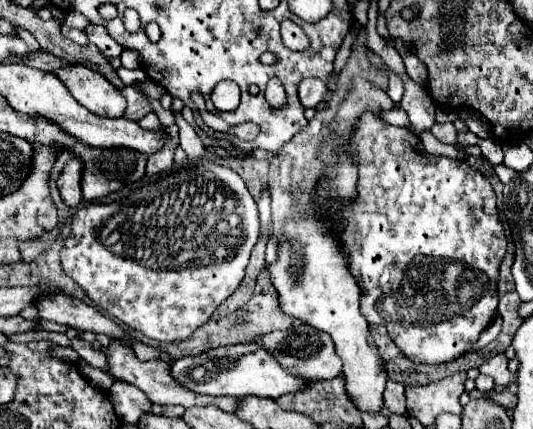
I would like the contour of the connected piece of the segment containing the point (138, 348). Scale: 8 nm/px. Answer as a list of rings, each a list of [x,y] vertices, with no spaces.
[[[134,341],[134,353],[140,361],[148,361],[148,359],[154,359],[154,357],[162,357],[164,361],[168,361],[168,355],[162,355],[158,353],[154,347],[148,347],[148,345],[142,345],[138,341]]]

